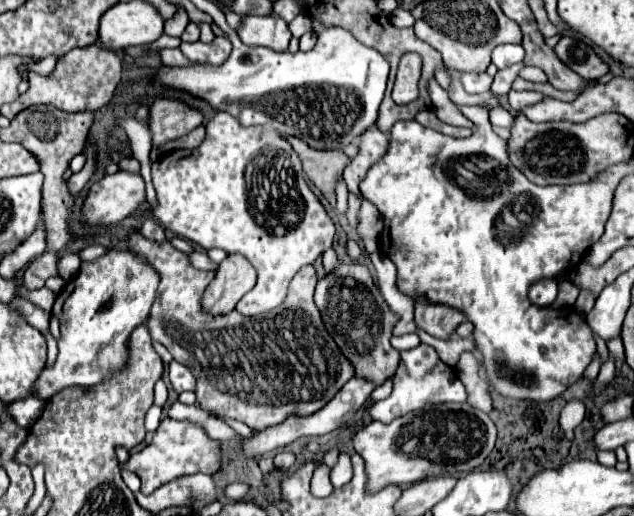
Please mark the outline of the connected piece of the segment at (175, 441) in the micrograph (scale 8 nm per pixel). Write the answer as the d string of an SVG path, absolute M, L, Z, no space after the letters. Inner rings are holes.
M165 418L157 428L151 444L145 450L133 454L129 462L123 464L123 468L135 472L141 478L139 490L143 494L151 494L153 490L175 480L177 476L195 474L195 472L211 474L219 470L219 444L213 442L209 436L205 436L205 432L191 422L177 422Z

